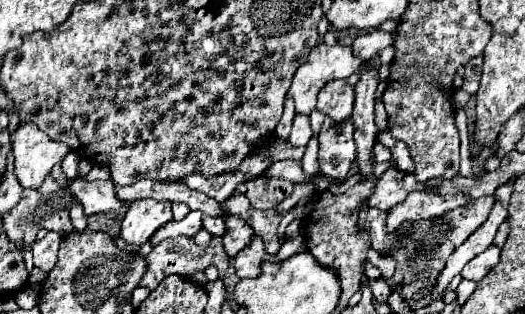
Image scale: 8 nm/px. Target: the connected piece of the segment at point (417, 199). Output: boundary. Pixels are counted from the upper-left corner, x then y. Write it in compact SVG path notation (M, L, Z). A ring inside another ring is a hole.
M434 190L424 192L412 192L408 198L388 210L388 234L398 230L404 222L416 222L416 220L430 220L436 218L456 206L464 206L468 198L463 193L445 195L442 197Z

